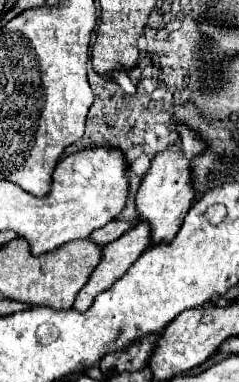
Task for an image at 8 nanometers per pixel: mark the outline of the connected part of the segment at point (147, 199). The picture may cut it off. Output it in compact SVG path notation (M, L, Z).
M178 125L178 133L182 137L180 145L170 147L164 153L158 153L152 159L152 167L150 173L144 177L138 193L136 193L136 211L138 211L138 223L146 223L150 229L150 245L160 245L160 243L168 243L174 239L174 233L180 229L192 197L194 197L194 189L192 189L192 175L190 175L190 165L194 155L204 151L204 143L198 139L198 135L194 131L190 131L184 125Z

